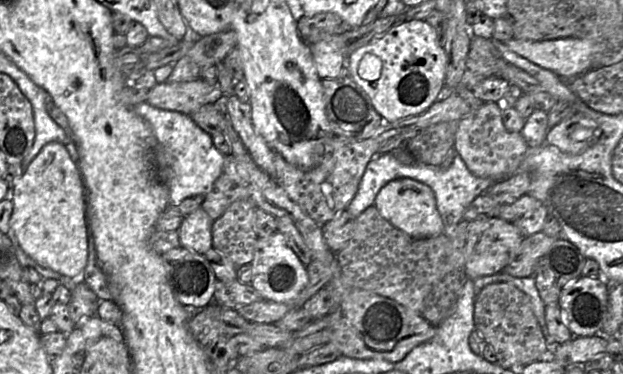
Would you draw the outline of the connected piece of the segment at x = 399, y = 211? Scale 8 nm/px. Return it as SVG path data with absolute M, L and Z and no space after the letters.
M412 178L389 181L378 192L374 206L381 216L393 226L415 238L427 238L443 233L443 220L437 209L433 190Z

